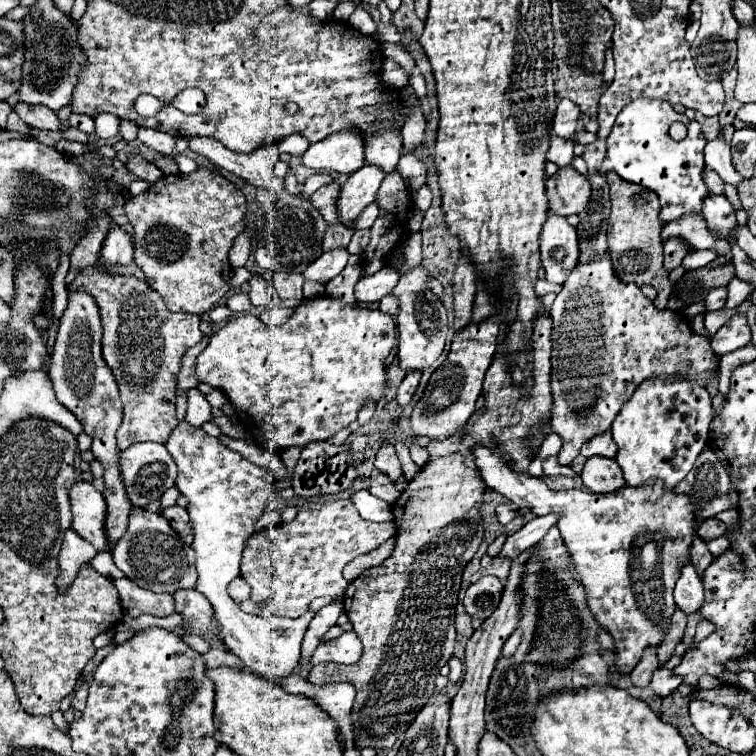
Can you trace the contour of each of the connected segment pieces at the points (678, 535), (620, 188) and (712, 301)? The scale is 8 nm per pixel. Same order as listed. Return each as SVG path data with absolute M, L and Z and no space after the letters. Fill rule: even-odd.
M485 445L473 447L473 455L481 479L493 491L501 493L521 509L527 507L535 515L561 515L557 527L571 557L573 579L585 587L589 611L599 621L599 625L611 633L615 641L615 653L619 655L619 659L615 661L617 671L629 675L641 661L647 647L657 649L661 645L661 639L665 639L665 627L669 627L669 615L673 615L673 609L677 609L677 605L673 603L673 587L677 583L677 575L681 575L681 563L691 561L689 547L699 527L689 497L685 493L677 493L675 489L667 489L657 479L651 479L649 485L645 483L641 487L623 487L607 495L597 495L581 489L551 491L547 489L543 479L513 471L497 453L489 451Z
M607 173L607 183L611 187L611 215L609 215L607 239L615 275L621 281L635 283L639 287L653 285L659 293L657 307L665 309L673 285L669 281L669 273L663 267L663 241L661 241L663 223L659 219L661 211L659 199L653 191L635 183L627 183L617 173Z
M727 287L713 289L713 291L707 295L707 309L709 309L709 311L723 309L723 307L725 307L725 301L727 301Z

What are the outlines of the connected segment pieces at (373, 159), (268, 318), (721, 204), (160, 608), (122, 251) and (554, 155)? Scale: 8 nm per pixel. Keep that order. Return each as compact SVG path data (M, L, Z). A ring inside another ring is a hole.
M385 123L377 127L377 135L365 137L365 161L381 167L385 173L393 173L401 157L401 131L387 129Z
M271 307L271 309L267 309L261 315L261 319L267 325L283 325L291 315L293 315L293 309L287 309L287 307Z
M707 193L703 197L703 215L709 223L709 227L717 233L721 233L723 237L727 235L729 227L733 223L737 223L735 219L735 213L733 213L733 207L731 203L727 201L725 195L715 195L715 193Z
M127 577L115 579L113 583L119 591L123 611L129 617L139 617L143 613L149 613L155 617L169 617L175 613L175 603L173 603L171 595L157 595L157 593L151 593L147 589L139 589Z
M121 225L111 227L109 235L103 241L101 257L105 263L121 263L121 265L133 263L133 241L129 231L125 231Z
M553 137L545 159L555 163L559 169L571 165L571 161L573 161L573 141L567 141L567 139L561 139L561 137Z

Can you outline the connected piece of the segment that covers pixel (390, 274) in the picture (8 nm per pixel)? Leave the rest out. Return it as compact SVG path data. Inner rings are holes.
M383 267L381 271L359 279L359 283L355 285L355 299L359 303L381 301L385 295L389 295L393 291L397 281L399 281L399 273L395 269Z

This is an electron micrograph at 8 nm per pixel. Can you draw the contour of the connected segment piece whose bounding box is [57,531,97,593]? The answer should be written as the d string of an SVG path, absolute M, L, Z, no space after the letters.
M75 531L65 533L61 553L59 553L59 577L57 577L59 593L67 591L67 587L73 583L75 575L79 573L79 569L85 567L89 559L93 559L93 555L97 555L97 549L93 549L89 541L77 537Z

